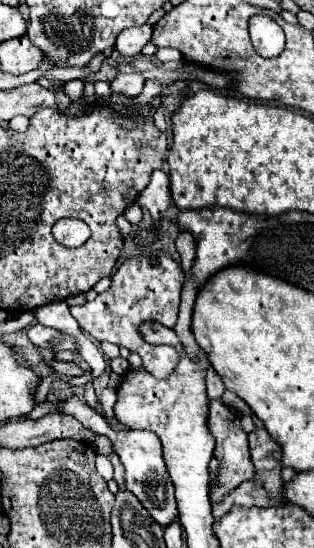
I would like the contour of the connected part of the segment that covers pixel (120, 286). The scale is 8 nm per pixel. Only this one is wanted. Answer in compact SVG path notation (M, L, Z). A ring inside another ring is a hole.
M142 255L142 257L128 259L128 261L124 261L118 267L118 271L112 275L112 285L108 287L106 293L100 293L94 301L88 301L82 307L70 307L70 311L72 311L72 317L78 321L80 329L90 333L96 341L100 341L100 343L102 341L110 341L110 343L114 343L118 347L126 347L126 349L138 353L140 359L142 359L142 367L150 375L154 375L156 379L168 379L170 373L174 371L174 367L180 361L178 351L174 347L152 347L152 345L146 345L146 341L138 333L138 325L144 323L144 321L158 321L158 323L162 323L166 327L174 327L176 319L178 319L182 283L184 283L184 271L182 271L180 263L176 263L172 257L156 255L156 259L152 259L150 255Z

